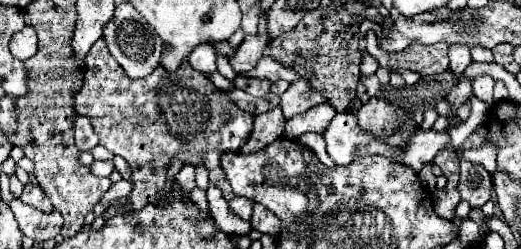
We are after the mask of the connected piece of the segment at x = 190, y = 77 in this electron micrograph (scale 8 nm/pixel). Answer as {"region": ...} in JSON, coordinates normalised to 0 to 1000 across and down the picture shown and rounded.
{"region":[[[190,157],[175,189],[163,253],[163,341],[155,357],[155,382],[144,390],[144,446],[152,462],[175,470],[179,518],[190,542],[190,574],[213,614],[232,622],[255,687],[255,759],[244,783],[244,815],[209,831],[194,863],[198,880],[263,847],[278,815],[324,823],[332,799],[332,759],[324,759],[317,799],[309,799],[305,775],[324,735],[321,679],[336,622],[344,622],[351,663],[393,663],[401,695],[401,743],[413,743],[428,767],[428,791],[436,799],[443,847],[466,888],[482,880],[486,807],[447,783],[432,695],[420,671],[420,631],[432,606],[459,606],[470,582],[470,558],[486,510],[482,454],[463,446],[432,365],[417,357],[405,333],[401,309],[370,285],[359,237],[336,285],[305,261],[290,301],[274,317],[251,317],[236,293],[221,229],[209,213],[202,157]]]}

